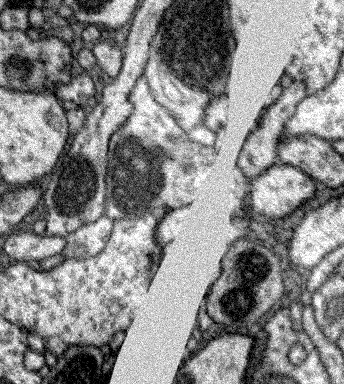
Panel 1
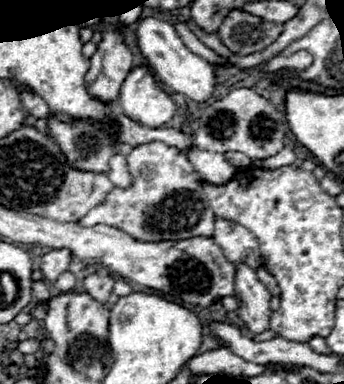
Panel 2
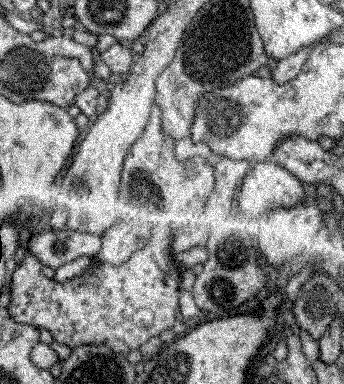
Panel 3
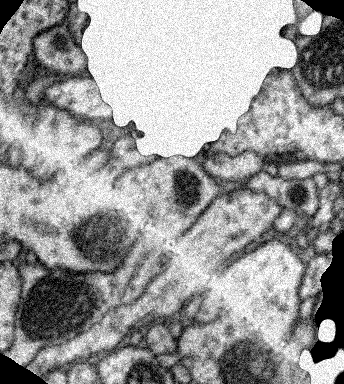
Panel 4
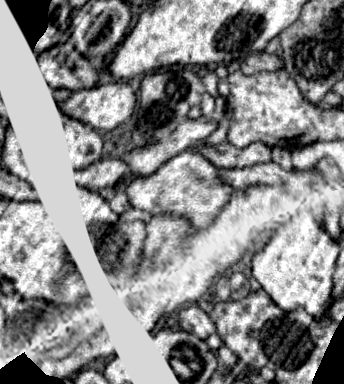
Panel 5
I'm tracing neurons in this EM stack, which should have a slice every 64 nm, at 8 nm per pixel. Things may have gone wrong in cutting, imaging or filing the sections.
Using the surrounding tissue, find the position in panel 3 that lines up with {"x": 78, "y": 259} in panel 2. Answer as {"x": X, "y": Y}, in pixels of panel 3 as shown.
{"x": 119, "y": 85}

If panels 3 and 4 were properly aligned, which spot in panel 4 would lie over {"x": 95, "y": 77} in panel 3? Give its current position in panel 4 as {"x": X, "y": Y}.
{"x": 187, "y": 330}

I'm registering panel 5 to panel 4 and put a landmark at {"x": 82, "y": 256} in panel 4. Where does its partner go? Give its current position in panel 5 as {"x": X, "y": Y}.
{"x": 63, "y": 274}

